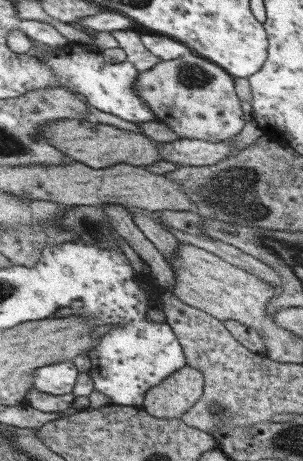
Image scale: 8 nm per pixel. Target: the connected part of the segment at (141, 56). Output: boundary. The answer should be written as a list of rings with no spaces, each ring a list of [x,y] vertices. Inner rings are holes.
[[[116,30],[116,32],[110,32],[110,36],[118,42],[118,48],[126,52],[128,56],[128,62],[134,64],[134,68],[142,74],[146,70],[152,70],[160,60],[148,52],[142,44],[142,36],[138,32],[132,32],[132,30]]]

